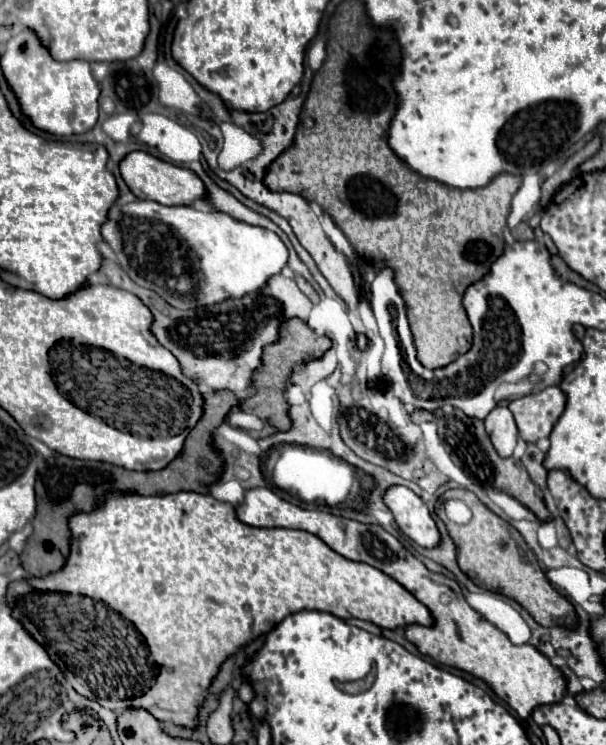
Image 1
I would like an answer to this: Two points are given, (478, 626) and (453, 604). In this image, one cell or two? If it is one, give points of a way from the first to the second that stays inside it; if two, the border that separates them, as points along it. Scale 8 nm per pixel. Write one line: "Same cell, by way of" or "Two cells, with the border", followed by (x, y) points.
Same cell, by way of (466, 618)

